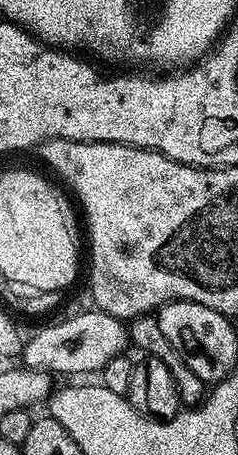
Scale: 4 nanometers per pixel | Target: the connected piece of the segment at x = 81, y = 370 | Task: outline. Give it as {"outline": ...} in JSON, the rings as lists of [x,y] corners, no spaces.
{"outline":[[[89,308],[81,314],[72,314],[45,330],[40,330],[24,343],[23,365],[29,370],[42,370],[49,376],[56,374],[92,374],[103,370],[114,356],[129,349],[128,327],[123,321],[104,310]]]}

